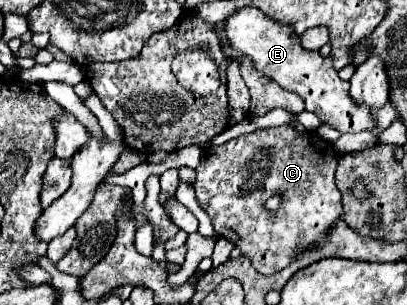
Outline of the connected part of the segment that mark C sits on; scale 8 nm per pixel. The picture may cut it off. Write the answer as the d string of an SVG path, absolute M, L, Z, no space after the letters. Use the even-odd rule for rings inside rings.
M277 126L255 130L221 146L207 148L201 154L201 164L195 170L197 176L193 188L199 206L211 216L215 232L219 236L231 238L233 244L239 246L241 252L251 260L255 270L267 276L293 264L301 252L319 248L319 244L327 242L331 228L343 218L341 192L335 182L335 168L337 154L333 150L333 144L315 136L313 132L305 132L301 136L291 126ZM275 192L283 194L283 210L279 210L279 214L267 214L263 202Z

